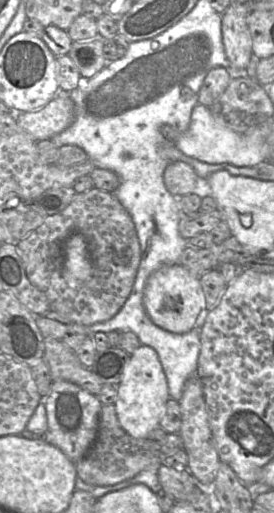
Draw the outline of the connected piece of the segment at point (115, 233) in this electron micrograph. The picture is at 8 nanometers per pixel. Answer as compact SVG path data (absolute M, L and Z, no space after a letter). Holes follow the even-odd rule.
M96 187L75 193L62 211L45 217L37 228L16 242L16 247L29 281L47 296L50 310L71 323L87 327L106 322L119 312L131 293L141 258L137 232L130 214L113 193L104 192ZM73 233L80 233L85 237L91 260L90 276L76 287L67 284L62 270L63 243Z

